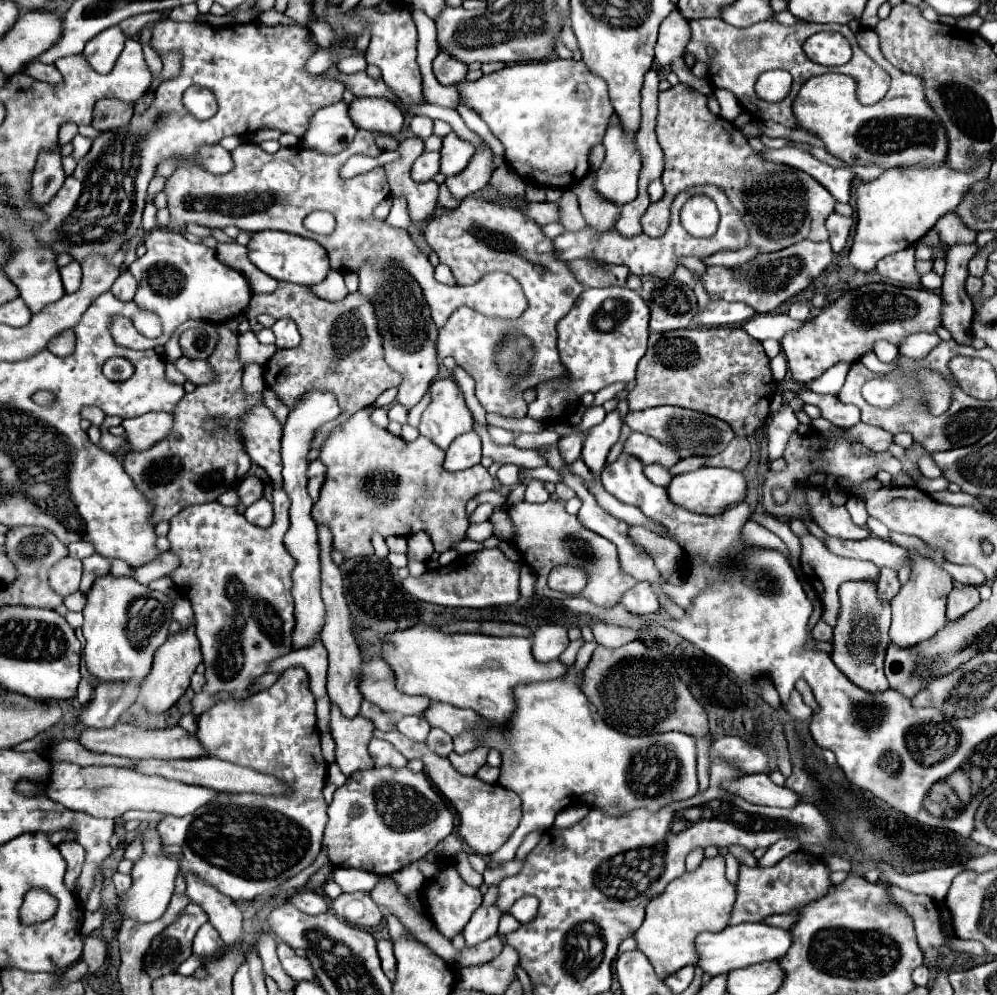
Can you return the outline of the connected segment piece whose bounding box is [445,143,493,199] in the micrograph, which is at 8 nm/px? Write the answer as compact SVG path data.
M483 143L483 147L471 157L467 169L463 169L463 173L457 173L455 177L447 177L445 185L449 187L453 197L465 199L467 195L481 191L489 183L491 173L493 173L491 147Z

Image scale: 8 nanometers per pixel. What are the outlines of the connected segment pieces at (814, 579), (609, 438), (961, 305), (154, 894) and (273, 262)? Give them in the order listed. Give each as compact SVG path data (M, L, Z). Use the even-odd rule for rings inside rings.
M803 535L799 537L801 541L801 571L805 575L805 579L813 585L815 593L819 595L821 599L821 605L823 605L823 615L821 619L827 621L827 625L835 627L835 621L837 621L837 613L839 613L839 597L837 597L837 589L843 581L857 581L857 579L877 579L879 577L879 567L875 563L869 563L869 561L861 561L861 559L843 559L843 557L837 557L833 553L829 553L825 549L825 545L813 537L813 535Z
M617 411L607 413L605 421L601 425L595 425L589 429L587 439L583 443L583 453L581 459L585 461L585 465L591 469L591 473L595 473L597 477L601 475L601 471L605 469L607 463L607 455L609 449L615 445L615 441L619 439L621 433L621 417Z
M955 245L947 251L947 267L941 287L941 325L951 333L951 337L961 345L971 345L973 341L973 303L965 293L967 263L977 253L977 247Z
M145 827L139 833L139 837L141 837L141 847L143 847L143 857L139 861L135 861L135 865L133 865L133 871L131 871L133 887L125 895L123 911L125 911L125 915L147 923L147 921L159 919L165 913L165 909L169 905L169 899L173 895L173 889L175 889L179 859L177 857L167 857L167 853L163 851L163 843L161 843L161 837L159 837L157 829Z
M259 231L251 235L247 249L249 249L251 263L259 267L263 273L275 277L277 281L289 281L289 283L311 287L323 281L329 271L329 259L325 249L313 239L305 239L299 235L291 235L283 231Z

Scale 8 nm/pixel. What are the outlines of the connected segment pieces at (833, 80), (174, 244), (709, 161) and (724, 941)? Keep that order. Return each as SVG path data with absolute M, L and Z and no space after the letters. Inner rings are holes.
M873 29L857 33L859 47L881 67L891 73L891 87L887 95L875 105L861 105L855 97L855 81L849 75L827 73L805 81L793 101L793 115L797 129L813 133L823 141L827 153L847 167L877 165L891 169L899 165L933 165L945 163L947 137L945 129L931 111L923 95L923 81L917 75L907 75L893 65L887 65L879 51L879 39Z
M153 229L145 239L145 247L147 253L129 267L129 271L135 275L139 283L133 301L141 309L149 309L161 317L163 335L159 339L145 339L143 335L137 333L137 329L129 319L113 317L109 331L119 347L155 349L159 345L165 345L171 339L173 331L189 319L225 323L239 317L239 313L243 315L247 311L247 305L253 295L251 287L247 285L247 279L239 271L223 265L215 257L213 249L201 243L189 243L181 233L163 231L163 229Z
M683 83L659 93L657 141L665 155L665 171L661 175L665 195L651 203L641 217L643 233L661 237L667 231L671 201L675 201L683 189L695 185L719 185L727 193L731 205L739 209L749 229L749 243L739 251L703 257L701 261L705 265L737 267L757 253L779 251L803 239L827 241L825 219L835 205L831 193L799 169L761 159L761 155L747 145L747 139L733 123L713 115L707 109L705 95L691 91Z
M739 923L739 925L729 925L719 933L701 933L695 939L695 949L699 951L699 961L695 965L701 967L703 973L715 977L753 963L775 961L783 957L789 947L791 947L791 935L785 929L769 927L765 923Z

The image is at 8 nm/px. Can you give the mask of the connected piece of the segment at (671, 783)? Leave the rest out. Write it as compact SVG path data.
M585 642L578 651L574 665L565 673L565 677L553 681L539 681L539 683L521 683L513 689L515 697L515 713L507 721L507 729L499 731L493 725L485 729L473 729L461 733L453 739L455 753L463 755L477 747L497 749L503 757L499 785L505 789L513 789L523 801L523 819L513 835L505 841L505 845L493 853L489 859L495 863L507 863L515 857L517 847L521 845L523 837L531 831L549 829L553 825L555 815L567 807L569 797L577 797L593 807L599 807L611 815L621 815L635 807L647 807L657 811L659 807L689 799L697 793L697 773L695 773L695 739L691 735L671 731L659 735L643 735L643 737L627 737L613 727L609 727L603 717L595 711L595 707L587 701L583 691L577 685L577 672L588 665L597 642Z

